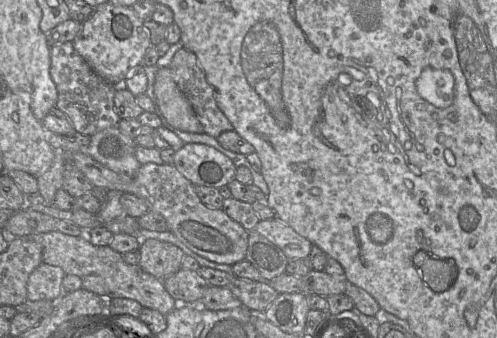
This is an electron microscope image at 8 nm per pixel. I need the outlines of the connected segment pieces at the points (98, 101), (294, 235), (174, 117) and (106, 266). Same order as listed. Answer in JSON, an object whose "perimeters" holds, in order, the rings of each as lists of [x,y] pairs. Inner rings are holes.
{"perimeters":[[[[72,42],[50,47],[50,75],[56,86],[56,107],[65,113],[76,132],[92,136],[104,129],[118,126],[120,117],[116,113],[114,96],[117,87],[97,75],[75,50]]],[[[277,217],[260,220],[254,229],[278,246],[289,260],[309,257],[313,244]]],[[[169,67],[160,69],[154,82],[157,107],[167,122],[182,131],[204,133],[190,102],[175,83]]],[[[51,231],[48,233],[39,233],[39,234],[33,234],[33,235],[29,235],[29,236],[25,236],[25,237],[20,237],[20,238],[27,238],[27,239],[31,239],[32,241],[35,241],[37,243],[39,243],[41,245],[42,248],[42,261],[45,264],[49,264],[49,265],[53,265],[53,266],[58,266],[61,269],[63,269],[63,271],[66,274],[72,274],[72,275],[76,275],[78,276],[81,281],[82,281],[82,288],[90,291],[92,293],[95,293],[96,295],[100,296],[102,299],[104,300],[112,300],[114,298],[127,298],[127,299],[132,299],[137,301],[143,308],[150,308],[150,309],[155,309],[157,311],[159,311],[161,314],[163,315],[167,315],[169,312],[171,312],[179,303],[177,303],[172,296],[168,293],[168,291],[165,289],[164,283],[163,283],[163,279],[158,279],[155,276],[143,271],[141,269],[141,267],[139,266],[139,264],[136,265],[130,265],[128,263],[126,263],[122,257],[122,254],[114,251],[111,247],[109,246],[95,246],[93,245],[87,238],[86,234],[80,235],[80,236],[71,236],[71,235],[66,235],[63,234],[59,231]]]]}

